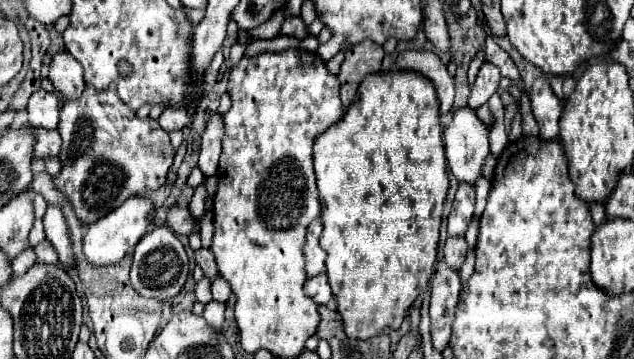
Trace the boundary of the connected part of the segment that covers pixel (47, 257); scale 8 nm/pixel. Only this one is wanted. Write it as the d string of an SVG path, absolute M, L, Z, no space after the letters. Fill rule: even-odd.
M47 239L43 243L39 243L35 247L35 251L37 251L37 263L59 263L57 251L55 251L55 247Z

